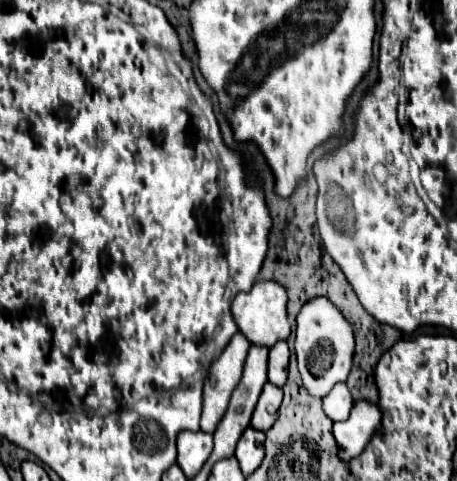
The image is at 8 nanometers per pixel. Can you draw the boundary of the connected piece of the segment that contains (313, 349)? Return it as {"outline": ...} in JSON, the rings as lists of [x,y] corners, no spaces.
{"outline":[[[324,299],[308,301],[296,317],[296,359],[302,377],[302,387],[308,395],[324,399],[336,383],[344,383],[354,355],[354,333],[348,321],[340,317],[340,311]]]}

